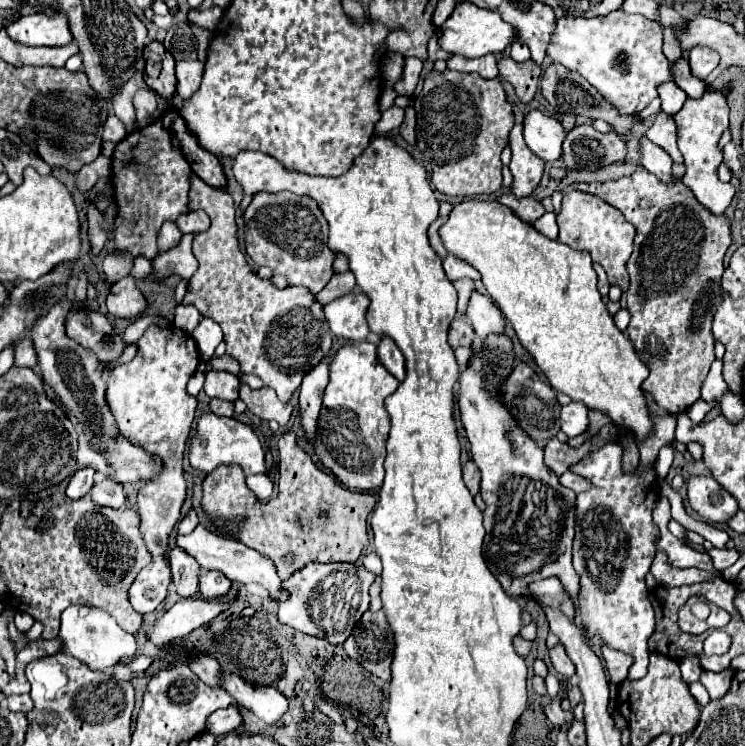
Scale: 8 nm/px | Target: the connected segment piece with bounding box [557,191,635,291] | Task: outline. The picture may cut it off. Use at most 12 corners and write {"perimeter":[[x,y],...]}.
{"perimeter":[[571,191],[559,241],[587,251],[627,291],[635,229],[595,195]]}

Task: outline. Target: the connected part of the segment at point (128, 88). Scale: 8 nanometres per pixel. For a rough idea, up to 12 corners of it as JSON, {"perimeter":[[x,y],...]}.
{"perimeter":[[135,79],[123,83],[111,95],[113,113],[135,131],[133,95]]}

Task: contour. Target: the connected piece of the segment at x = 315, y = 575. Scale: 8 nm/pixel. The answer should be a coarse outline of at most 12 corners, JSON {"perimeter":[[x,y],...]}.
{"perimeter":[[307,563],[283,585],[279,621],[341,645],[375,575]]}

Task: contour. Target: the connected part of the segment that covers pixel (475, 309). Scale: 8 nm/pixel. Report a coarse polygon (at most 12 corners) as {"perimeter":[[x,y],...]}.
{"perimeter":[[473,291],[465,319],[475,337],[503,333],[503,315]]}

